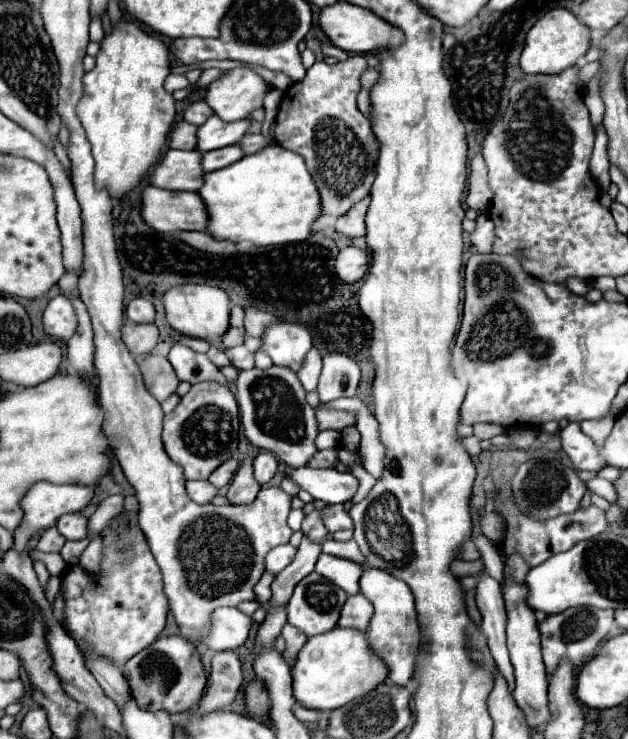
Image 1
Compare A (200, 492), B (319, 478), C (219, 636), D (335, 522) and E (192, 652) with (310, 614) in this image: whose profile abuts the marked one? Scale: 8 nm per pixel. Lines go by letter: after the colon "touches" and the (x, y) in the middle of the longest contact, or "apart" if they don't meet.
A: apart
B: apart
C: apart
D: apart
E: apart

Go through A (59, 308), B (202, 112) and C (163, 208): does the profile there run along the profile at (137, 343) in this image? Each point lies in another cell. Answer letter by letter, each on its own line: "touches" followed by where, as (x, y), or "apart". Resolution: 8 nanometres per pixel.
A: apart
B: apart
C: apart

